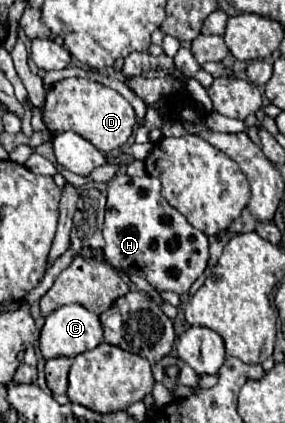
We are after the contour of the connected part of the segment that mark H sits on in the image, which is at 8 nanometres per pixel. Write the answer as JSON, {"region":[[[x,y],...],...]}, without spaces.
{"region":[[[116,175],[108,181],[108,203],[102,235],[106,239],[104,255],[112,267],[124,271],[138,269],[140,275],[160,291],[186,293],[204,273],[208,261],[208,237],[194,229],[182,213],[170,209],[160,195],[156,177]]]}

